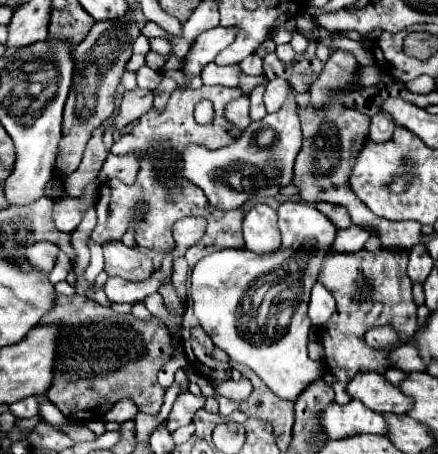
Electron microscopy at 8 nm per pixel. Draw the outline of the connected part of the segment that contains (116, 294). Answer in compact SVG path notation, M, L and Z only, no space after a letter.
M161 269L161 271L155 271L151 279L139 281L139 283L131 283L120 277L109 277L103 289L111 303L137 303L137 301L143 301L147 295L155 293L161 281L167 279L167 275L171 275L171 271Z

